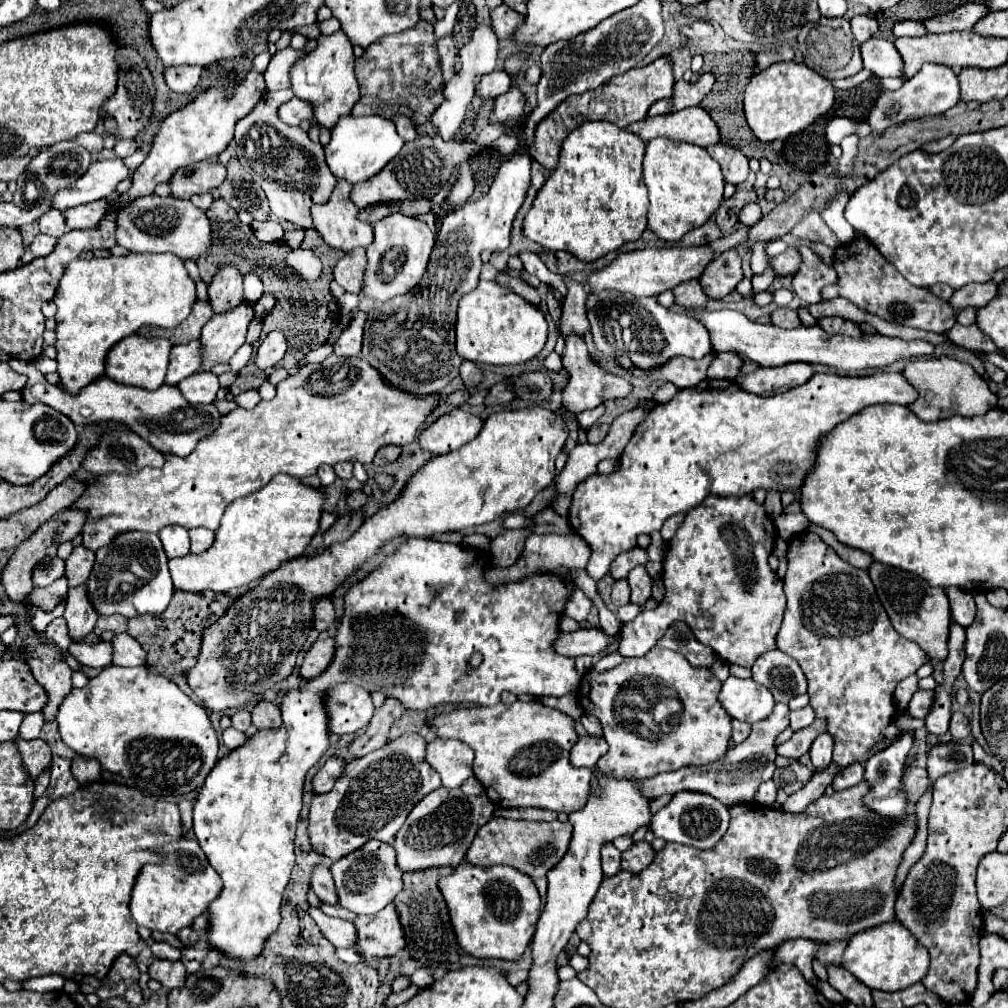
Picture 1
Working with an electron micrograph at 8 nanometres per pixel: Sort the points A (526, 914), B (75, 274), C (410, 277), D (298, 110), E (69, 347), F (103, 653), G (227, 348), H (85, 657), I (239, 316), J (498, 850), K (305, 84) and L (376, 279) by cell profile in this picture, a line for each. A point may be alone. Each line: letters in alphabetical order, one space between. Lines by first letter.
A
B E
C L
D
F H
G I
J
K

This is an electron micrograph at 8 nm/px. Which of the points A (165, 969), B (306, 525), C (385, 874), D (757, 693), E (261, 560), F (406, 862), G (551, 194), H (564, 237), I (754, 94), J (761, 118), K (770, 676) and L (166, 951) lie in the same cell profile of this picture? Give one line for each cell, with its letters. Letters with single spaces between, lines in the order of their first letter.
A
B E
C
D
F
G H
I J
K
L

